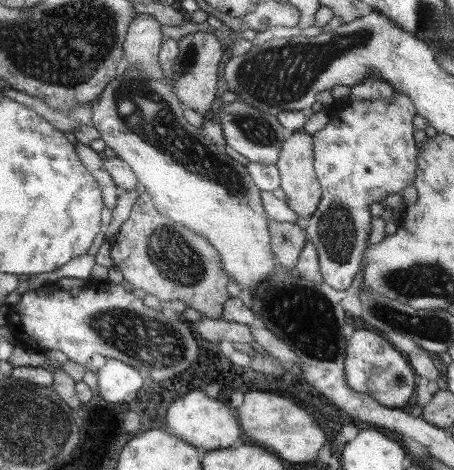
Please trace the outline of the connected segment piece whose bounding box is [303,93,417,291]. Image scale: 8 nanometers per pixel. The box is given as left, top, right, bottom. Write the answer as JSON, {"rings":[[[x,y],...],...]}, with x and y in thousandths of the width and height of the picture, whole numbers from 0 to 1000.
{"rings":[[[883,198],[866,200],[861,213],[771,213],[760,211],[751,234],[738,238],[742,255],[722,260],[709,277],[687,287],[692,311],[692,362],[709,400],[709,417],[698,443],[672,468],[667,479],[674,511],[692,517],[700,538],[700,568],[709,581],[709,600],[736,617],[758,619],[769,613],[778,587],[797,557],[800,530],[811,521],[813,451],[808,438],[835,430],[855,413],[883,409],[912,383],[914,306],[910,306],[910,268],[905,251],[914,247],[903,209]]]}

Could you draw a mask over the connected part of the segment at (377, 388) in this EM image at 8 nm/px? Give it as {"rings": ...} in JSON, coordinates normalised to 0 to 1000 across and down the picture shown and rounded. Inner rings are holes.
{"rings":[[[782,700],[764,721],[762,800],[764,821],[773,830],[808,838],[863,870],[888,868],[916,819],[905,779],[888,766],[888,757],[830,709],[813,706],[813,700]]]}

